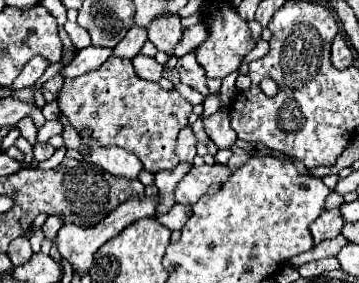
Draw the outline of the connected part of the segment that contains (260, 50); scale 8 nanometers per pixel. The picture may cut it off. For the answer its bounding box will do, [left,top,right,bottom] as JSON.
[240,39,269,75]

